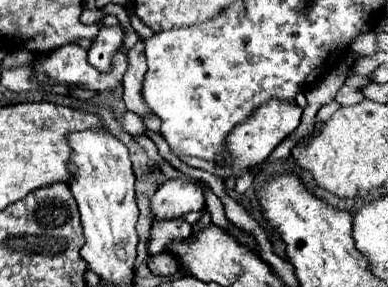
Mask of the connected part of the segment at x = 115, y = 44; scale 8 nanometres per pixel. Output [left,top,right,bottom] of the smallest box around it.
[89,26,123,70]

